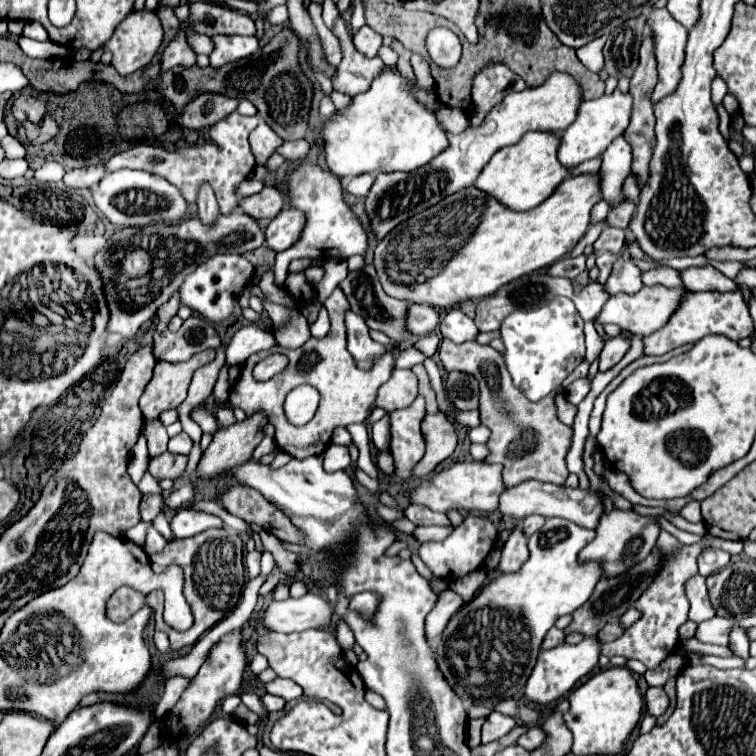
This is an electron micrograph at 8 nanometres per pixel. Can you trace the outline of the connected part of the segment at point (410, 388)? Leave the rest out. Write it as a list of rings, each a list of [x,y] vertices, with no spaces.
[[[394,370],[390,380],[378,390],[376,406],[392,412],[408,408],[418,396],[418,378],[412,370]]]

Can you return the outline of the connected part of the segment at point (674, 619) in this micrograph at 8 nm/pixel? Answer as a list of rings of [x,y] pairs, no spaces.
[[[662,530],[656,544],[666,554],[666,560],[664,560],[660,574],[654,578],[654,582],[648,586],[648,590],[636,602],[636,608],[642,610],[642,618],[638,622],[634,622],[620,638],[602,644],[604,656],[612,658],[612,656],[618,654],[618,656],[626,656],[626,658],[636,658],[642,664],[646,664],[646,668],[660,666],[668,658],[668,654],[672,654],[680,646],[678,628],[688,620],[688,596],[684,594],[684,582],[688,582],[688,578],[698,574],[696,558],[702,552],[702,548],[714,546],[714,548],[726,550],[728,554],[740,554],[742,552],[742,542],[720,540],[720,538],[712,538],[712,540],[706,540],[706,542],[692,544],[692,546],[684,546],[666,530]]]

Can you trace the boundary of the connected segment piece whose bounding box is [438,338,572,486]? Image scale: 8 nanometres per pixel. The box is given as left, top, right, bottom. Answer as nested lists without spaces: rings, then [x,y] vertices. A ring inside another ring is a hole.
[[[444,338],[440,342],[438,356],[440,356],[442,366],[448,372],[464,372],[464,374],[472,374],[474,378],[478,378],[478,382],[480,382],[480,420],[492,432],[492,436],[490,436],[490,440],[486,444],[490,448],[490,456],[486,458],[486,462],[504,464],[504,484],[506,486],[518,486],[520,482],[526,482],[526,480],[564,484],[566,478],[568,478],[568,468],[566,468],[564,456],[566,456],[566,452],[570,448],[572,428],[564,426],[556,416],[556,406],[554,406],[556,392],[548,394],[540,402],[530,402],[522,394],[522,390],[518,386],[514,386],[514,382],[512,382],[512,378],[508,374],[508,368],[504,366],[504,356],[500,352],[496,352],[492,346],[482,346],[482,344],[474,342],[474,340],[456,344],[456,342]]]

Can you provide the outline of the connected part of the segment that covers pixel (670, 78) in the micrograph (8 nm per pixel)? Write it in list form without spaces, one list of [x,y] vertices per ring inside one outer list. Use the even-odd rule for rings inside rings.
[[[666,8],[652,10],[648,24],[654,34],[654,50],[658,58],[658,84],[652,92],[652,102],[656,104],[680,84],[688,30],[676,22]]]

